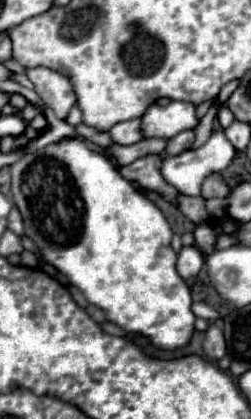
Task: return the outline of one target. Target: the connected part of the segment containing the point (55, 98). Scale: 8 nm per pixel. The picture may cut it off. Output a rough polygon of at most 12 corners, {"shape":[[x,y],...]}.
{"shape":[[46,67],[28,69],[34,91],[66,119],[76,105],[68,77]]}

